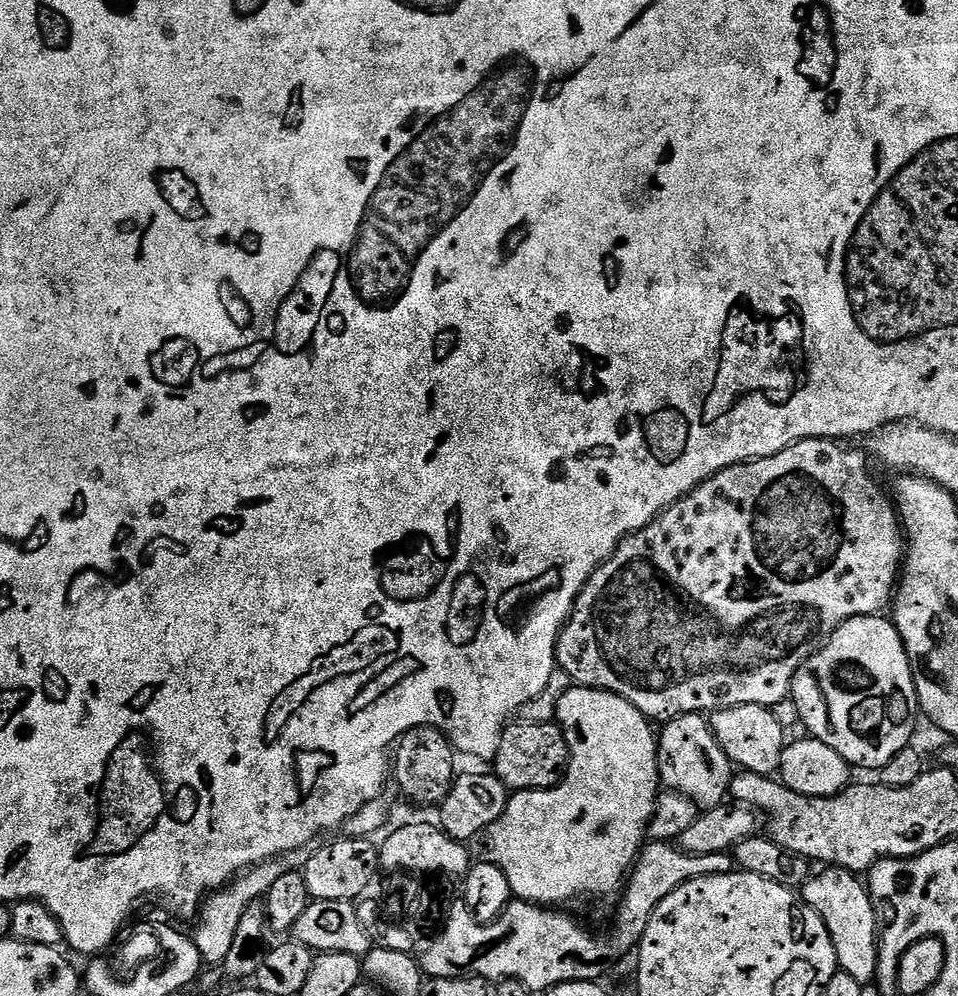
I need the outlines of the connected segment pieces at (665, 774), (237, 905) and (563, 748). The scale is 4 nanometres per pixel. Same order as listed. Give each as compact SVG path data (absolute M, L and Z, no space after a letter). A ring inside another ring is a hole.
M699 712L682 714L675 716L673 720L667 721L663 725L664 729L658 732L658 747L656 758L660 762L660 782L665 789L680 792L690 802L694 802L697 809L716 808L729 799L732 791L732 777L734 775L734 765L732 759L718 746L718 742L712 733L712 726L707 715Z
M299 848L278 856L275 860L267 860L255 864L247 872L235 877L227 886L211 893L201 905L196 922L198 926L193 933L193 940L198 946L200 959L203 963L222 964L230 952L231 943L234 942L235 931L238 930L239 921L250 905L257 903L268 895L268 891L278 878L303 869L310 855L308 848Z
M509 723L505 727L494 761L494 774L509 790L520 794L541 788L555 788L568 766L568 743L559 723L516 723Z

